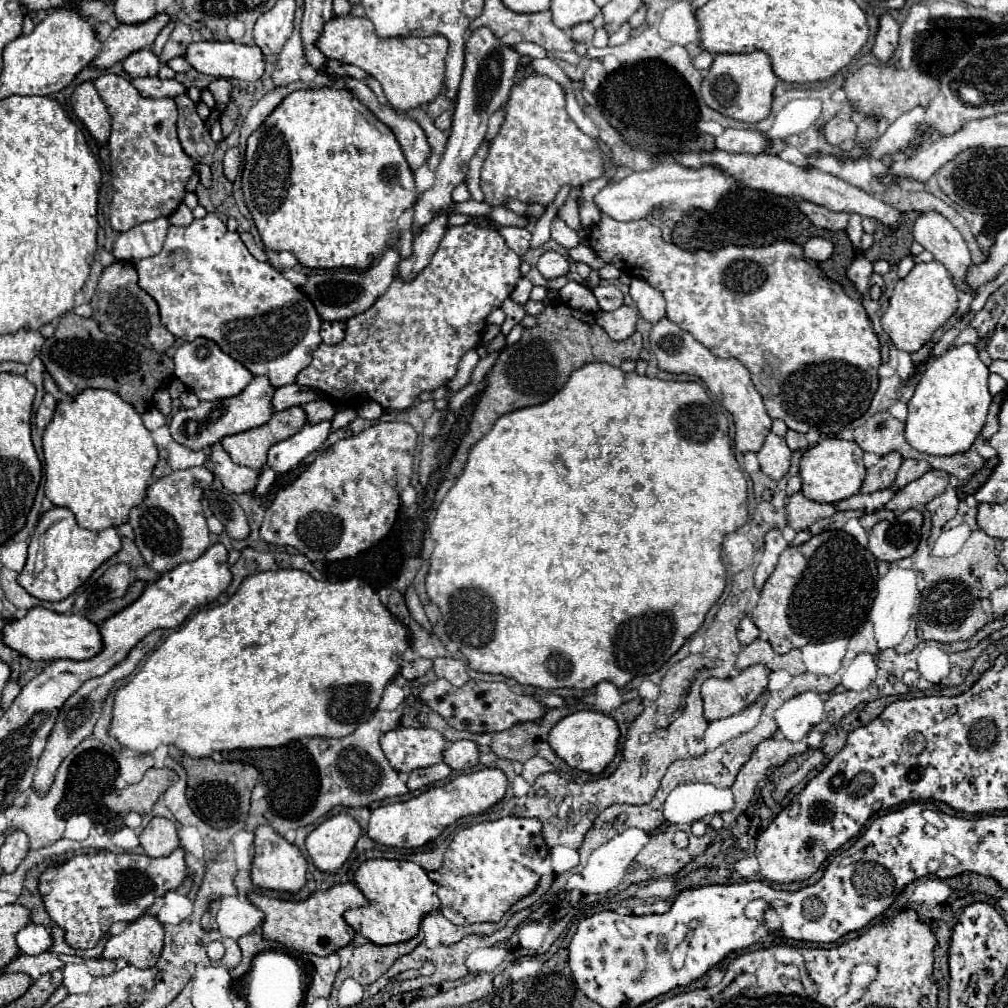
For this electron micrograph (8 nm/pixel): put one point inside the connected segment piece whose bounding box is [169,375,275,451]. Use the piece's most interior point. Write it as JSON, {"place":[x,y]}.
{"place":[198,428]}

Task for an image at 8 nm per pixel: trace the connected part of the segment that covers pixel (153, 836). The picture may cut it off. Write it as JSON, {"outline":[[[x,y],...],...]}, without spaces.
{"outline":[[[155,817],[141,833],[141,847],[149,857],[167,857],[179,847],[177,827],[165,817]]]}

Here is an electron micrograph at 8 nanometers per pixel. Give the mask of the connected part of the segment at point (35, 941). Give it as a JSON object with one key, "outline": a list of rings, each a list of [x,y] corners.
{"outline":[[[29,923],[25,929],[17,933],[17,945],[27,955],[39,955],[49,951],[49,947],[53,945],[53,937],[47,927]]]}

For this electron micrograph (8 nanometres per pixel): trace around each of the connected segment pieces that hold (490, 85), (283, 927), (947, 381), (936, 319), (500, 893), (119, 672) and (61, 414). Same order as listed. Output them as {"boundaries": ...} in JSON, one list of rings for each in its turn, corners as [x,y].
{"boundaries":[[[[479,27],[479,29],[471,31],[469,37],[465,43],[465,69],[463,69],[463,79],[459,85],[457,101],[455,101],[451,133],[449,133],[441,163],[435,169],[435,187],[421,193],[413,205],[413,233],[415,235],[421,233],[421,227],[425,227],[441,211],[463,213],[463,215],[473,215],[473,217],[489,215],[499,225],[511,225],[511,227],[527,227],[529,225],[529,219],[525,219],[523,215],[517,215],[505,207],[491,207],[487,203],[475,203],[475,201],[473,203],[453,203],[453,199],[451,199],[453,189],[459,183],[463,183],[463,179],[467,175],[467,165],[469,165],[471,157],[475,155],[475,151],[479,149],[479,145],[485,139],[487,119],[497,109],[501,109],[509,99],[509,91],[515,83],[517,61],[519,61],[519,53],[513,47],[503,45],[501,39],[497,39],[487,27]]],[[[343,883],[343,885],[333,885],[327,891],[315,891],[305,901],[281,901],[255,893],[249,895],[249,901],[265,913],[263,939],[279,941],[285,947],[293,947],[295,951],[313,953],[313,955],[331,955],[341,947],[347,947],[357,933],[353,927],[345,923],[343,913],[353,907],[369,905],[369,899],[365,899],[365,895],[355,883]]],[[[961,345],[947,349],[939,359],[931,361],[915,395],[907,403],[909,415],[905,421],[907,443],[927,455],[957,455],[971,449],[979,437],[987,409],[991,405],[991,393],[987,389],[989,369],[981,363],[975,345]]],[[[919,263],[915,265],[905,279],[899,279],[889,301],[889,309],[881,317],[881,327],[891,337],[897,349],[901,351],[917,351],[929,339],[933,339],[935,331],[941,329],[951,317],[957,315],[957,289],[951,281],[949,271],[937,263]]],[[[503,817],[461,829],[445,851],[439,869],[441,913],[455,925],[497,923],[511,905],[537,889],[537,865],[547,853],[541,821],[535,817]]],[[[161,629],[149,633],[145,639],[141,639],[141,641],[129,651],[129,655],[127,655],[127,659],[125,659],[123,663],[115,665],[113,669],[109,669],[109,671],[107,671],[105,675],[101,675],[101,677],[89,679],[87,683],[83,683],[83,685],[63,703],[63,707],[61,707],[61,711],[59,711],[59,715],[57,715],[55,727],[53,727],[53,731],[49,733],[47,747],[45,747],[43,755],[41,755],[41,759],[39,759],[37,771],[35,771],[35,775],[33,775],[33,789],[35,789],[37,795],[45,795],[45,793],[49,791],[49,787],[53,785],[53,775],[57,773],[57,767],[61,765],[61,761],[65,759],[65,755],[69,755],[69,751],[73,751],[73,747],[77,747],[77,743],[81,743],[83,739],[87,739],[87,737],[93,733],[95,721],[97,721],[99,715],[101,715],[101,707],[103,707],[103,701],[105,701],[109,689],[111,689],[117,681],[121,681],[121,679],[125,679],[127,675],[131,675],[133,669],[137,667],[137,663],[139,663],[151,649],[155,649],[155,647],[159,645],[161,637],[163,637],[163,631],[161,631]]],[[[85,389],[71,403],[61,401],[53,421],[43,433],[42,446],[45,496],[53,505],[71,509],[77,525],[91,531],[119,527],[127,521],[129,511],[145,499],[151,473],[159,459],[159,451],[151,439],[151,433],[145,429],[141,415],[117,393],[103,389]]]]}

